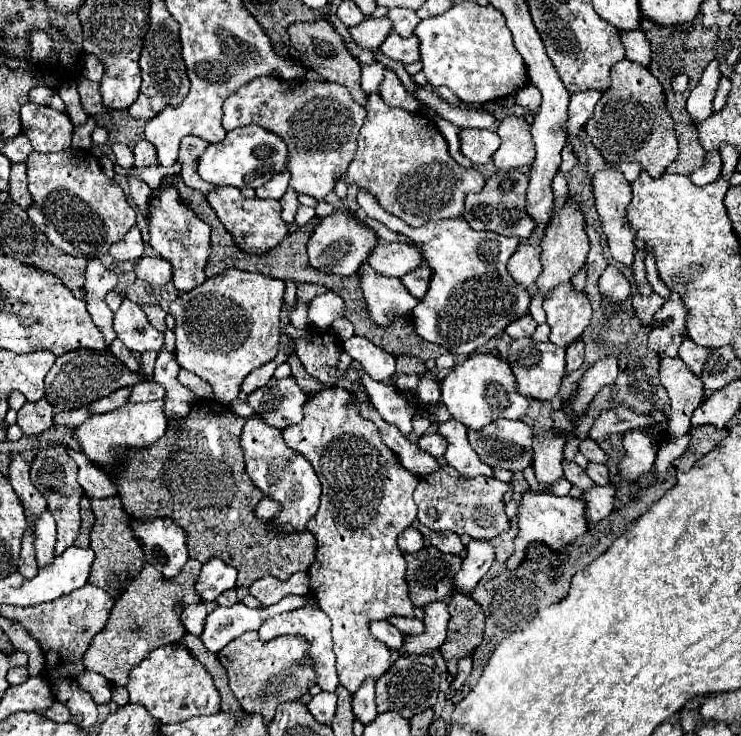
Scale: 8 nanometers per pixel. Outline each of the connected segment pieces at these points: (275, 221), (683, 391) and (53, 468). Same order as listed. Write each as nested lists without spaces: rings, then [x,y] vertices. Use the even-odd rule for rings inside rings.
[[[220,186],[218,190],[210,192],[208,196],[210,206],[218,214],[220,222],[226,230],[234,236],[234,242],[248,252],[266,252],[280,244],[288,234],[288,224],[280,218],[280,202],[278,200],[260,200],[260,198],[244,198],[238,188],[234,186]]]
[[[668,356],[660,360],[660,380],[672,402],[668,436],[680,438],[690,432],[690,416],[706,400],[702,380],[698,380],[698,376],[694,376],[680,358]]]
[[[52,444],[36,454],[36,458],[30,464],[30,480],[36,486],[36,490],[46,498],[48,502],[48,512],[54,516],[56,526],[58,526],[58,542],[56,542],[56,556],[64,552],[68,546],[74,544],[74,540],[80,534],[80,484],[76,480],[78,476],[78,466],[76,462],[66,454],[64,446]]]

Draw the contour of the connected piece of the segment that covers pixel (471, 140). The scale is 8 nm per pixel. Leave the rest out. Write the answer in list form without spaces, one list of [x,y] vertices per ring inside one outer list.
[[[460,130],[460,144],[464,156],[468,156],[474,164],[486,164],[492,160],[494,152],[500,146],[500,136],[494,130]]]

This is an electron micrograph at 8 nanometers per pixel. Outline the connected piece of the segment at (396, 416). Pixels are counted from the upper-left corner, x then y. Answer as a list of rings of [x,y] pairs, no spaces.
[[[370,376],[368,380],[362,380],[362,384],[366,386],[366,392],[370,394],[372,404],[380,416],[394,424],[404,436],[408,436],[412,432],[412,416],[416,414],[416,404],[404,394],[382,394],[382,384]]]

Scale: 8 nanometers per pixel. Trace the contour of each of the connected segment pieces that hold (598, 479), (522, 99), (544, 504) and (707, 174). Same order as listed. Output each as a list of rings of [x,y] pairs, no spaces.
[[[588,464],[586,466],[586,474],[600,486],[606,486],[610,484],[610,474],[608,474],[608,468],[604,464]]]
[[[532,84],[526,86],[526,88],[522,88],[522,92],[516,94],[516,104],[518,104],[518,106],[524,106],[524,108],[528,108],[528,110],[532,110],[532,112],[538,110],[540,100],[542,100],[542,98],[540,98],[540,92],[538,92],[538,88],[534,88]]]
[[[526,492],[522,496],[522,504],[520,504],[520,520],[518,520],[518,536],[514,540],[514,554],[508,560],[508,568],[516,568],[522,558],[524,558],[524,550],[526,544],[530,542],[544,542],[548,544],[552,550],[564,550],[568,544],[572,544],[572,540],[580,534],[586,532],[586,502],[582,502],[580,498],[574,496],[554,496],[550,492]]]
[[[706,154],[706,160],[704,160],[704,166],[698,168],[694,174],[690,174],[690,180],[694,184],[710,184],[714,182],[718,176],[720,176],[720,168],[722,168],[722,160],[718,154]]]

